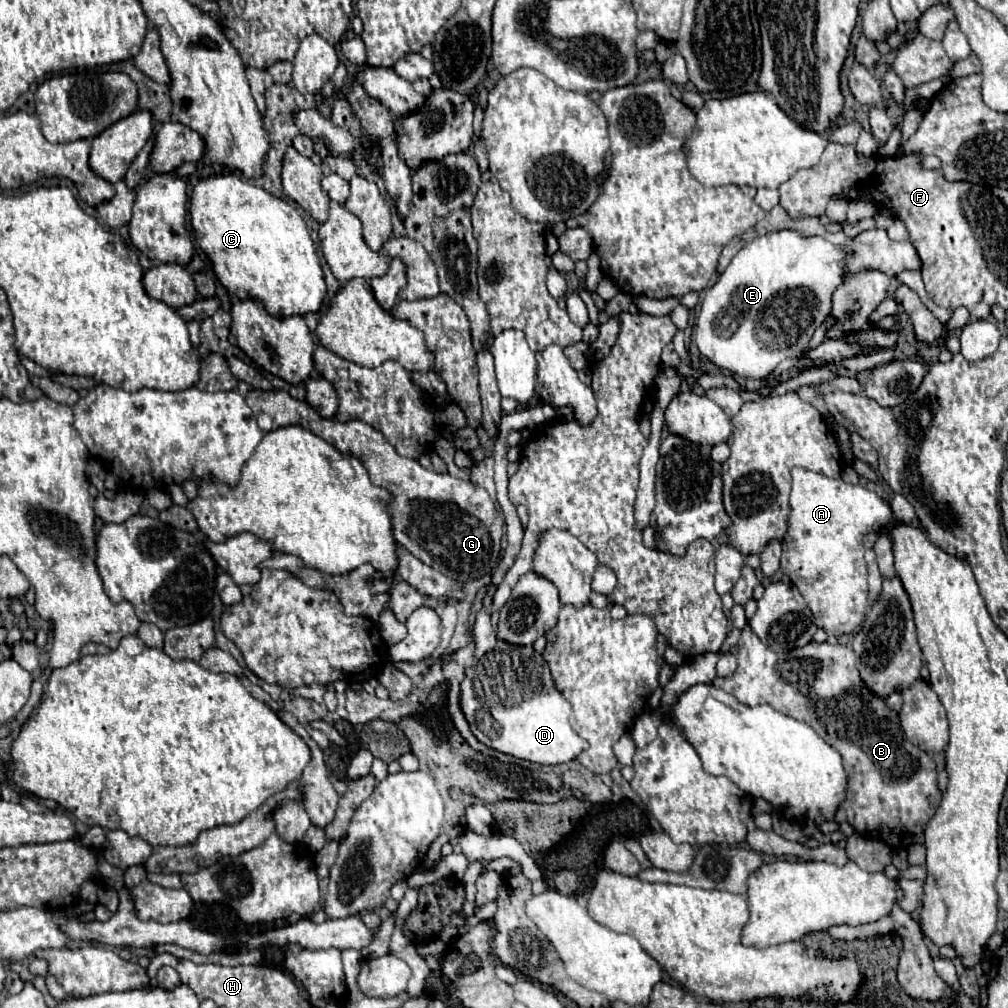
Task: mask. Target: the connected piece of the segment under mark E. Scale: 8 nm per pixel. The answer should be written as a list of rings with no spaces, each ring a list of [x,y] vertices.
[[[793,230],[771,232],[745,244],[729,262],[715,286],[705,292],[695,328],[699,352],[723,370],[741,378],[765,378],[779,362],[807,348],[811,334],[831,312],[831,294],[843,282],[845,254],[821,236],[801,236]]]

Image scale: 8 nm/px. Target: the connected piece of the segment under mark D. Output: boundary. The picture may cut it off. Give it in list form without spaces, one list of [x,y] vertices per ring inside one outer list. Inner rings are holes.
[[[541,402],[533,408],[527,408],[523,412],[513,412],[501,418],[501,432],[499,440],[495,442],[493,458],[495,458],[495,486],[497,486],[497,502],[501,504],[501,510],[505,514],[507,522],[507,542],[509,546],[505,548],[503,560],[497,566],[497,570],[491,576],[489,588],[483,596],[483,606],[477,612],[475,626],[473,626],[473,638],[475,638],[475,664],[465,672],[465,680],[461,684],[461,708],[471,724],[473,734],[485,742],[487,746],[531,762],[539,764],[563,764],[571,762],[587,750],[587,740],[583,740],[569,724],[569,714],[571,714],[571,704],[563,698],[563,694],[557,690],[547,660],[533,650],[533,646],[513,646],[503,640],[497,640],[497,634],[489,622],[489,610],[493,602],[493,594],[497,586],[503,582],[503,576],[507,570],[513,566],[515,558],[519,556],[521,540],[523,540],[523,528],[519,522],[519,516],[515,512],[515,506],[507,498],[507,450],[505,450],[505,436],[511,430],[517,428],[535,428],[545,422],[549,422],[555,416],[555,410]],[[529,680],[529,690],[521,688]]]

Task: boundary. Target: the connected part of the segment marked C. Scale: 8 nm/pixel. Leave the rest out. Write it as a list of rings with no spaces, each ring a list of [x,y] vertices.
[[[235,174],[199,180],[191,192],[191,228],[213,264],[217,280],[235,298],[259,298],[269,314],[317,312],[327,286],[303,216],[287,200],[245,184]]]

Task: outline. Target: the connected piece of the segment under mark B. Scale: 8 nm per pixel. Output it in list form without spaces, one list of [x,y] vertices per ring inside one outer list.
[[[749,626],[743,628],[737,648],[739,648],[737,654],[739,668],[731,678],[725,678],[723,690],[731,692],[741,704],[745,702],[749,706],[769,704],[775,710],[809,724],[829,746],[833,746],[841,754],[849,780],[847,780],[845,800],[835,812],[835,822],[851,824],[865,838],[879,838],[893,852],[899,852],[911,844],[923,844],[925,824],[935,816],[935,810],[943,798],[943,792],[937,786],[935,762],[929,758],[927,752],[919,750],[905,738],[899,726],[897,712],[891,712],[881,698],[877,698],[871,690],[867,690],[855,668],[853,650],[839,644],[831,646],[827,642],[823,644],[809,642],[805,650],[801,648],[787,652],[787,656],[777,656],[753,634]]]

